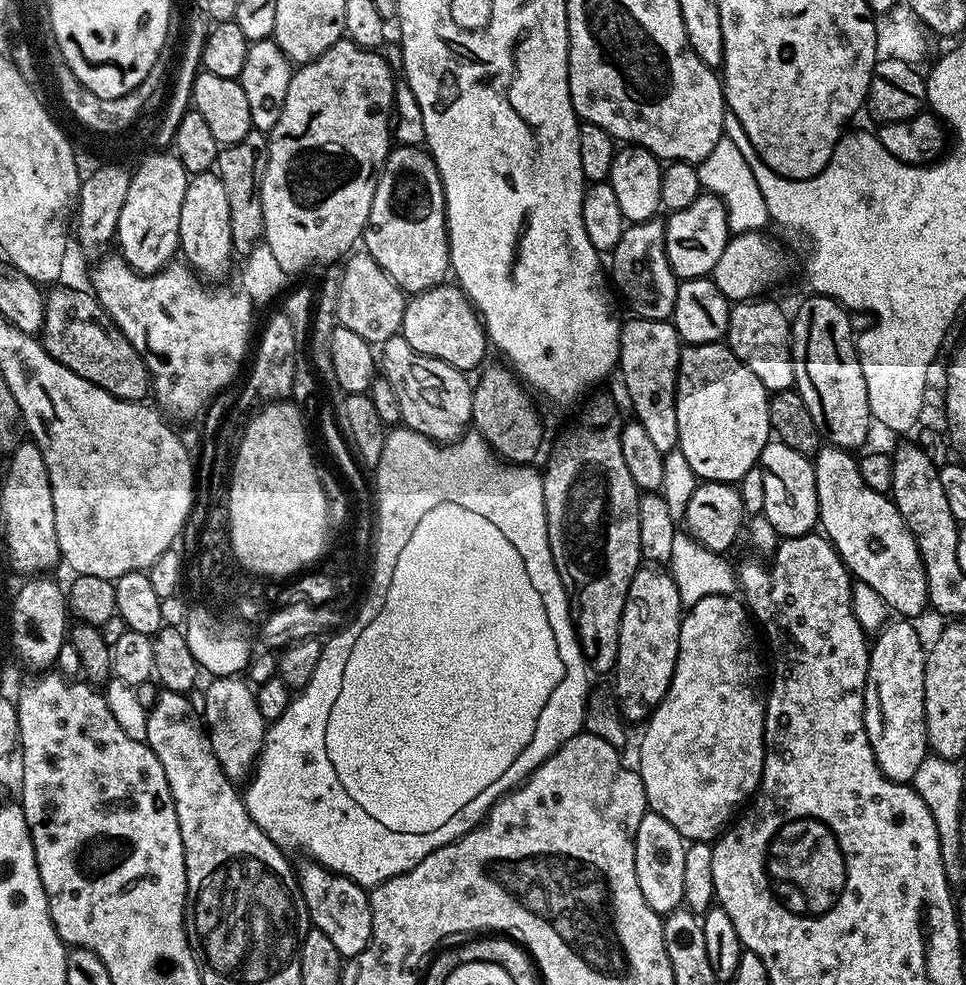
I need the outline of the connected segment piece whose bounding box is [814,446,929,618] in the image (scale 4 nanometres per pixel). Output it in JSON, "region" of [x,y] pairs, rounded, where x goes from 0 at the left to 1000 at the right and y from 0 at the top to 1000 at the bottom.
{"region":[[[850,454],[843,464],[845,473],[845,492],[847,493],[847,518],[849,519],[848,535],[856,544],[861,555],[870,563],[870,570],[877,575],[879,582],[889,592],[901,595],[917,611],[917,615],[929,626],[949,627],[962,616],[961,592],[954,566],[950,562],[948,543],[941,538],[934,522],[930,522],[928,511],[916,501],[901,497],[892,489],[889,466],[877,455]]]}

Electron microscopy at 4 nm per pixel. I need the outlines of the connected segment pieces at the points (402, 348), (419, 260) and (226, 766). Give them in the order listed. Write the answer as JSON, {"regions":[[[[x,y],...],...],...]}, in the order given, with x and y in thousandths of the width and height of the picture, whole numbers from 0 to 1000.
{"regions":[[[[416,339],[392,350],[391,374],[400,384],[400,388],[404,388],[404,392],[408,392],[408,400],[412,403],[412,409],[416,411],[417,434],[429,437],[433,441],[451,448],[454,452],[475,447],[486,438],[489,430],[490,391],[487,386],[484,390],[486,383],[481,379],[475,378],[470,372],[466,372],[453,363],[445,363],[441,359],[429,355],[429,351],[424,351],[424,347],[420,347],[420,343]]],[[[418,146],[403,153],[391,181],[391,193],[387,193],[387,209],[383,209],[375,248],[419,298],[440,296],[465,283],[464,222],[458,181],[449,160],[438,149]]],[[[242,685],[220,687],[215,691],[215,698],[211,703],[211,719],[209,715],[209,730],[227,777],[237,792],[246,794],[262,783],[273,755],[277,733],[271,729],[264,699],[256,689]]]]}

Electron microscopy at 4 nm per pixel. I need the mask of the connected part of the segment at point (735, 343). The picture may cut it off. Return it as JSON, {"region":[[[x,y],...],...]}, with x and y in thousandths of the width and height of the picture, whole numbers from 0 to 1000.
{"region":[[[796,303],[768,305],[754,314],[754,354],[768,368],[768,372],[785,383],[797,400],[815,398],[824,389],[820,366],[820,331],[817,318],[812,318]]]}

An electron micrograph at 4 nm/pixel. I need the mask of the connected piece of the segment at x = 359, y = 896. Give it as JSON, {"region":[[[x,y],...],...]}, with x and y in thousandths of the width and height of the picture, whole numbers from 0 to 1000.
{"region":[[[319,875],[315,882],[310,882],[308,892],[322,941],[333,944],[333,948],[350,960],[350,969],[354,972],[363,973],[379,964],[385,947],[382,907],[362,891],[350,889],[326,875]]]}

